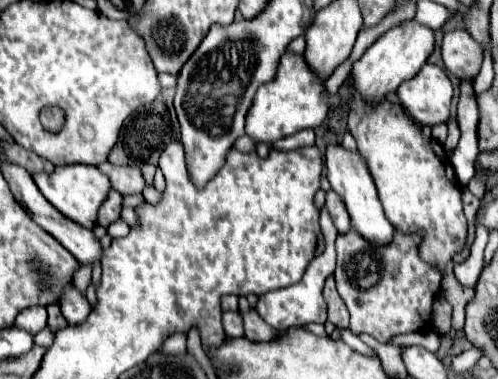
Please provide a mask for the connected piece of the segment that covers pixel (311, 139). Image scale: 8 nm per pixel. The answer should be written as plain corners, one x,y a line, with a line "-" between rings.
305,128
305,130
299,130
299,134
293,134
285,140
277,140
273,144
273,148
277,150
295,150
295,148
301,148
301,146
311,146
315,144
315,134
311,128

